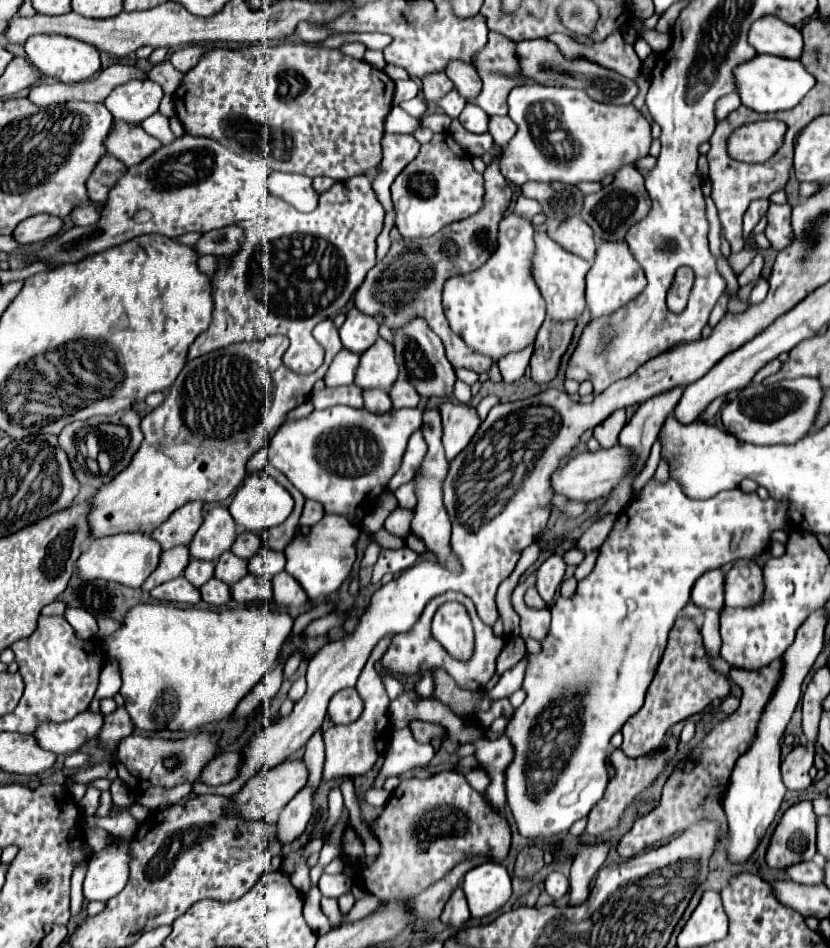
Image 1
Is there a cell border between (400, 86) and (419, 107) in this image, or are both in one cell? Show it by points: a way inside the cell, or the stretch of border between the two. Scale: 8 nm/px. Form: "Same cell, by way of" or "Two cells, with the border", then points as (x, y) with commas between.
Two cells, with the border (398, 105), (403, 101), (408, 101), (409, 99), (421, 95)

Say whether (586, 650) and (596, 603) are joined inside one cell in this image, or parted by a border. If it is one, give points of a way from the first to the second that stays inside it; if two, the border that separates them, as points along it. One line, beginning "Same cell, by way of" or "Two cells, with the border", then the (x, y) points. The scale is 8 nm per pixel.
Same cell, by way of (593, 626)

